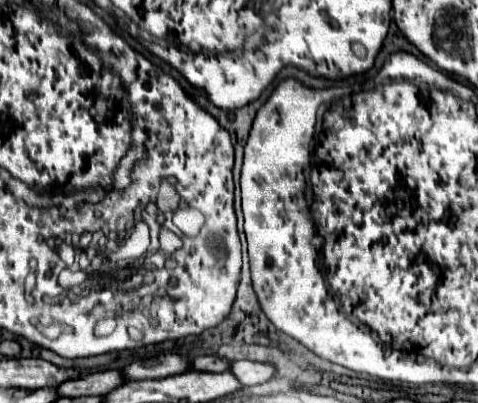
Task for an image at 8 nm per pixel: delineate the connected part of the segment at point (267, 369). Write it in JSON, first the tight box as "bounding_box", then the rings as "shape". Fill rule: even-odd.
{"bounding_box":[231,360,277,386],"shape":[[[239,360],[231,364],[231,372],[239,378],[243,386],[255,386],[271,380],[277,370],[269,366],[269,362],[249,362],[249,360]]]}

